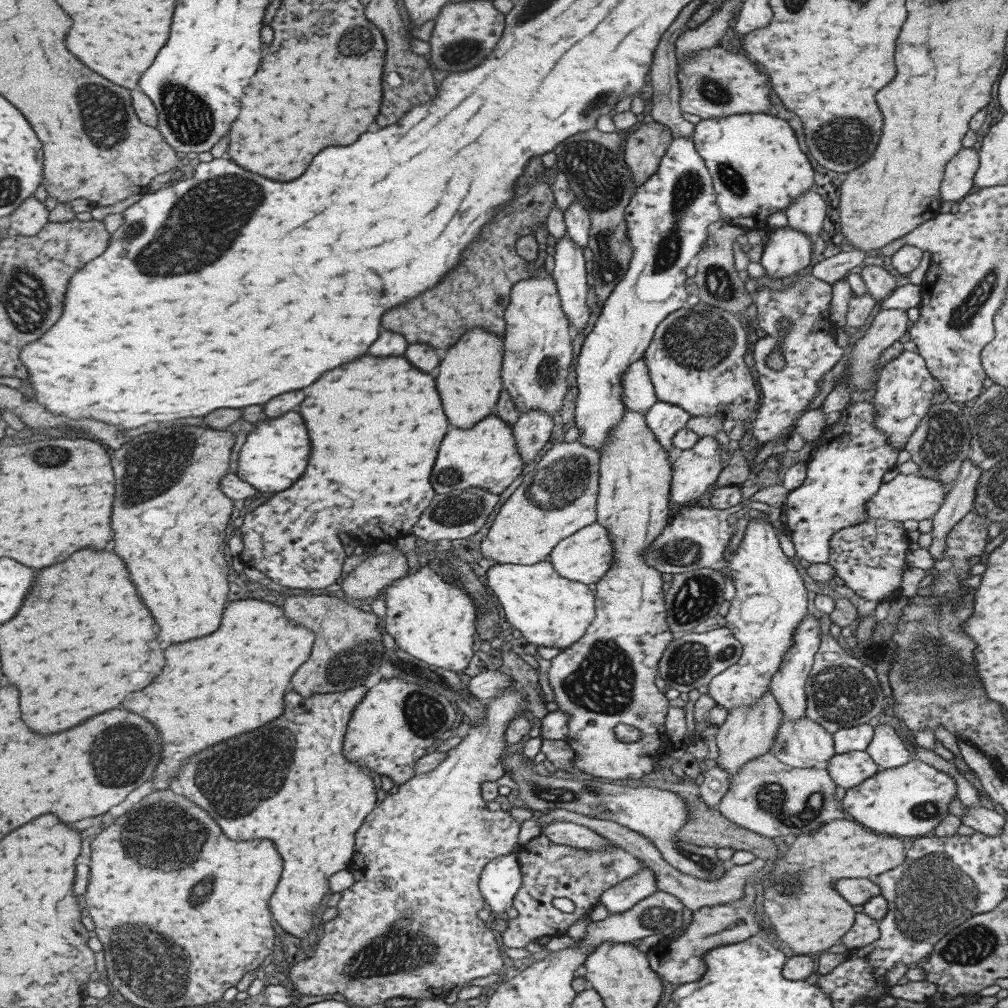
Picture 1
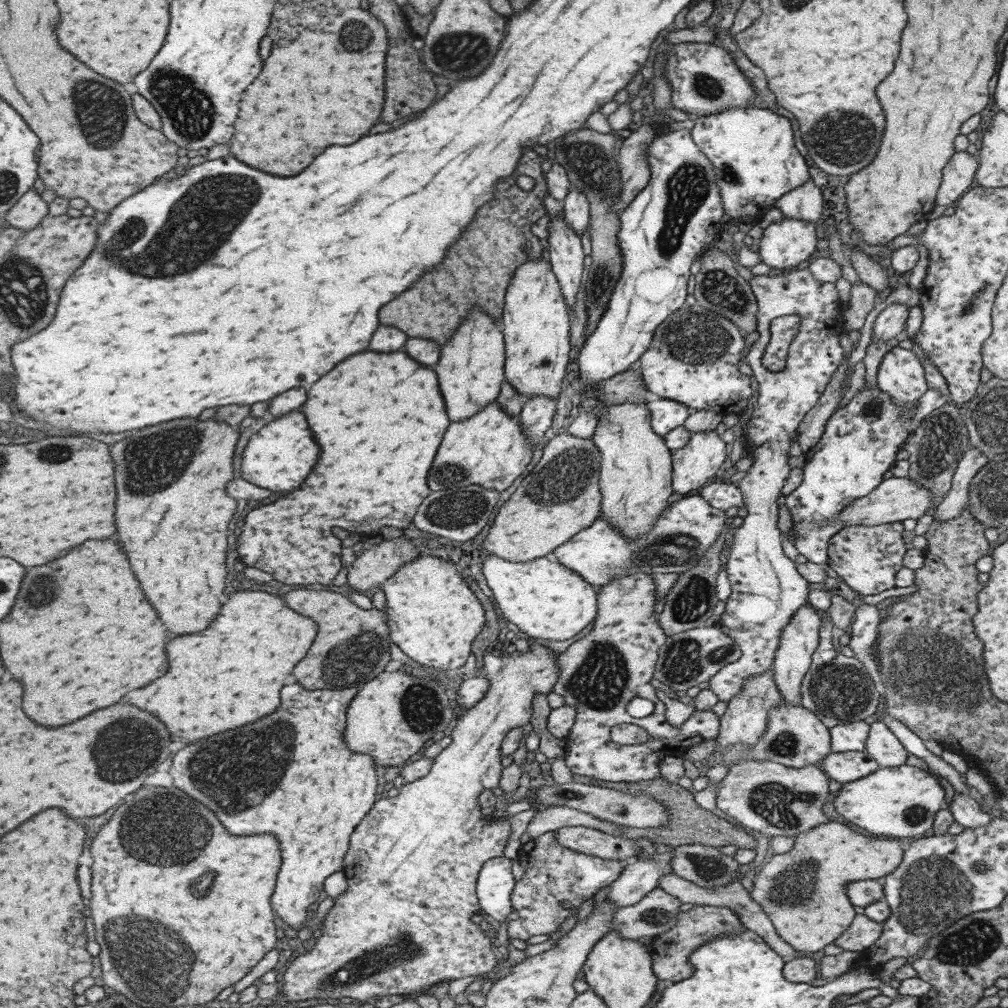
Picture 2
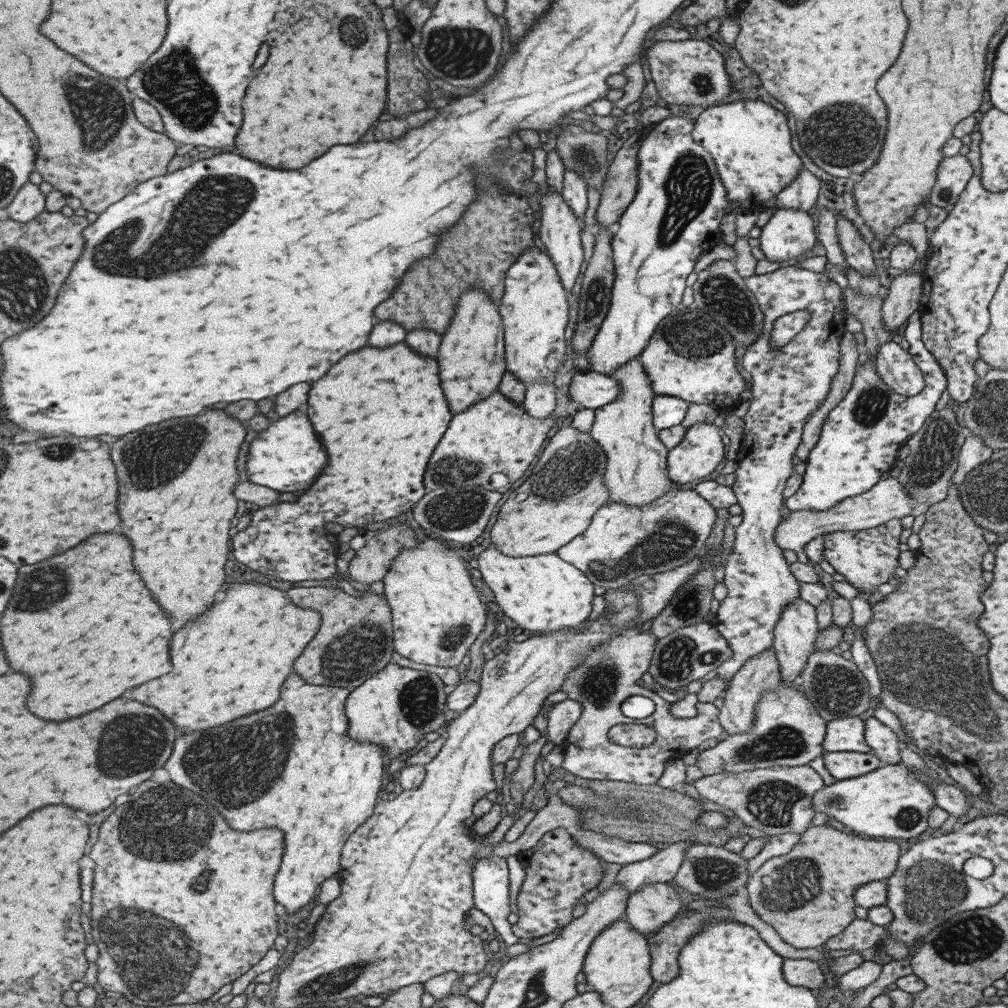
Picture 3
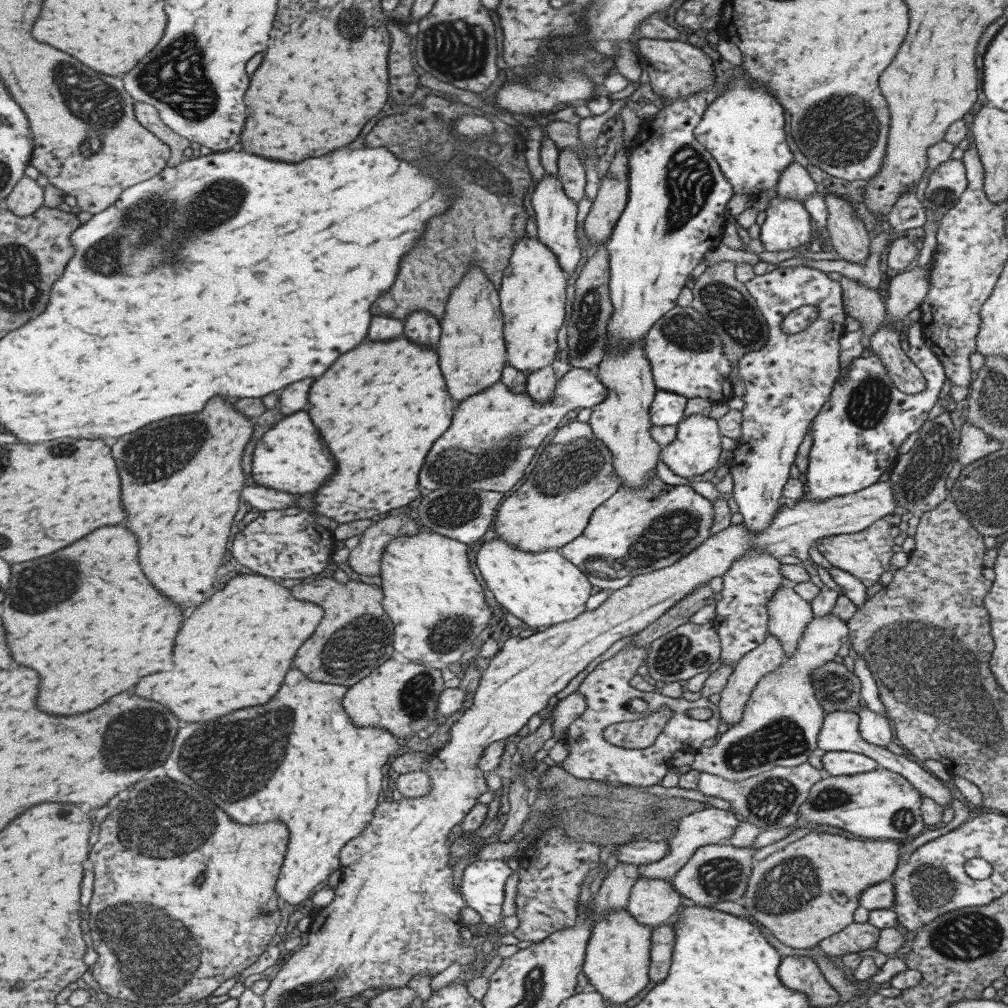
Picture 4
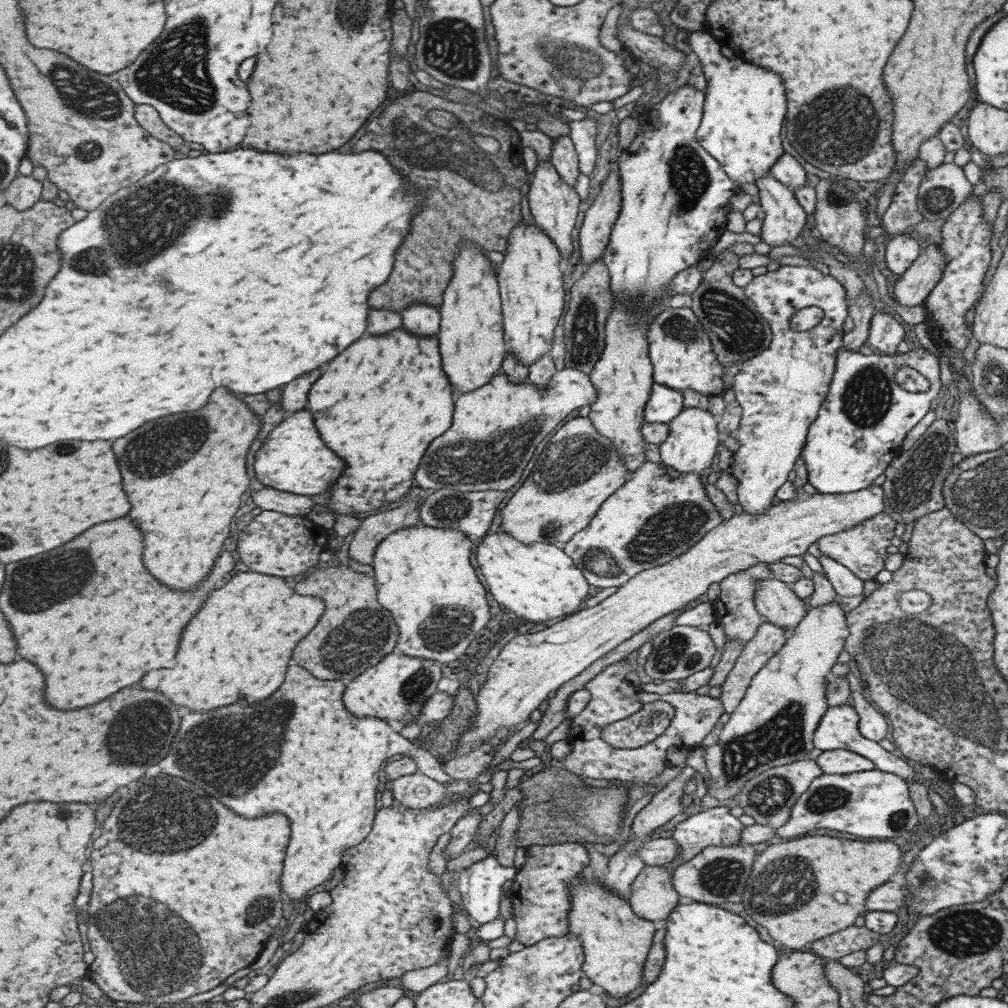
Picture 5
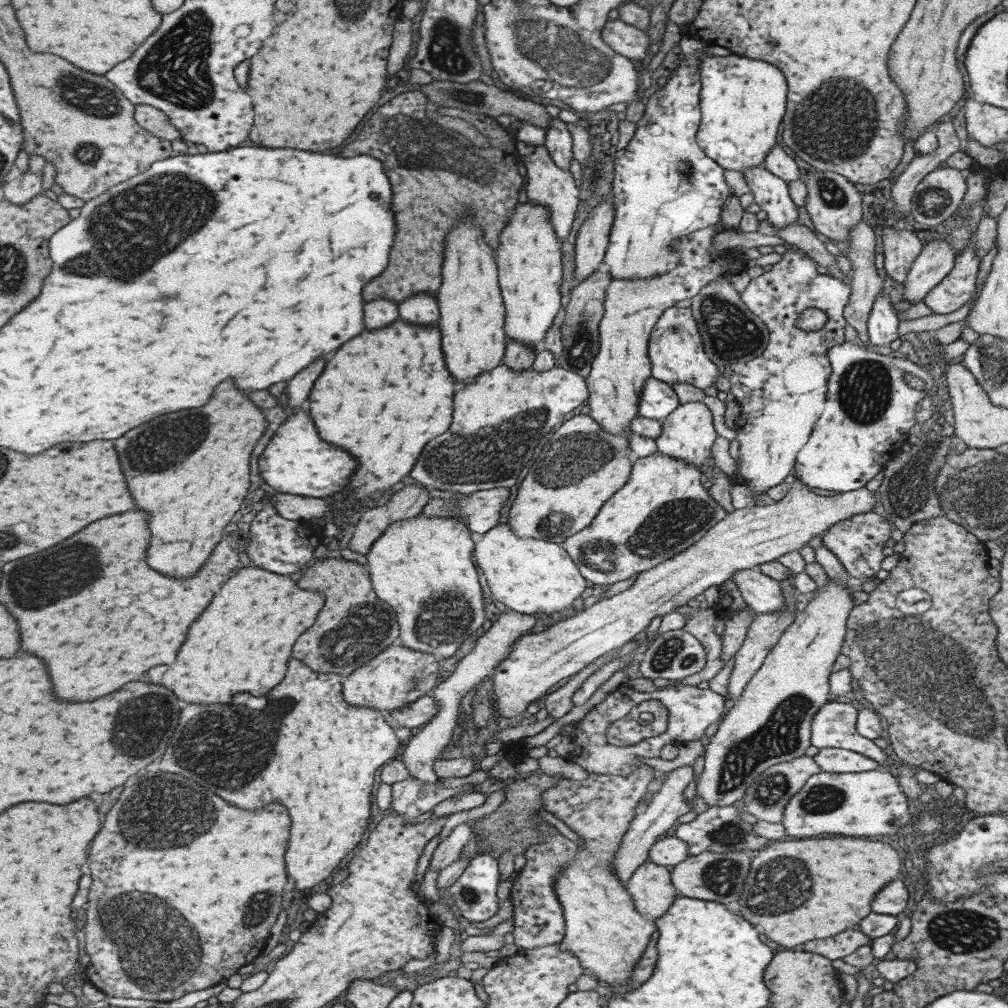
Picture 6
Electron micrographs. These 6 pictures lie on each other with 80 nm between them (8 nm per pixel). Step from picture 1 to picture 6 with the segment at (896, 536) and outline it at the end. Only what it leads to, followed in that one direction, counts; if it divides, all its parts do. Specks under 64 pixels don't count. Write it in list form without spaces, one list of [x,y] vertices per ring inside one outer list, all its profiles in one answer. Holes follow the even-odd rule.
[[[871,510],[863,514],[854,514],[830,526],[823,533],[821,545],[837,557],[849,576],[859,580],[869,580],[873,579],[880,569],[879,563],[884,558],[881,549],[885,547],[885,541],[890,538],[889,532],[892,528],[880,511]]]

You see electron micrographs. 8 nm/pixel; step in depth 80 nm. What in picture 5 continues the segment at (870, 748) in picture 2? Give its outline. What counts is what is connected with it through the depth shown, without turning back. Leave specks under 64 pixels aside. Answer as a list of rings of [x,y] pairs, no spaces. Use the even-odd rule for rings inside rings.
[[[852,667],[845,676],[853,700],[852,707],[858,714],[857,728],[861,736],[879,742],[882,738],[889,737],[889,724],[884,715],[862,695],[863,682],[859,674],[859,670]]]

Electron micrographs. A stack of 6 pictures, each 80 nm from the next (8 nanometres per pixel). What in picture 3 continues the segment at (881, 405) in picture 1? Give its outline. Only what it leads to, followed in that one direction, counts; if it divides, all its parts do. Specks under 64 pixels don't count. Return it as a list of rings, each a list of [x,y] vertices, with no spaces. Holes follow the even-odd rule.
[[[891,340],[876,348],[874,366],[882,381],[893,392],[912,397],[924,387],[921,371],[906,350]]]

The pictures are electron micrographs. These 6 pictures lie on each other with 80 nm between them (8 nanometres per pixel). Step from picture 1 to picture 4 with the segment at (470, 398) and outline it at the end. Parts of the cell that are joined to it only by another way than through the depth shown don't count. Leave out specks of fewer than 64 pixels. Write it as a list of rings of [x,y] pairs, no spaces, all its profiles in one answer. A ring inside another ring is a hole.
[[[471,265],[461,280],[450,290],[440,327],[439,368],[445,378],[447,392],[457,406],[459,401],[489,388],[500,380],[506,365],[502,337],[502,315],[498,290],[487,280],[483,269]]]

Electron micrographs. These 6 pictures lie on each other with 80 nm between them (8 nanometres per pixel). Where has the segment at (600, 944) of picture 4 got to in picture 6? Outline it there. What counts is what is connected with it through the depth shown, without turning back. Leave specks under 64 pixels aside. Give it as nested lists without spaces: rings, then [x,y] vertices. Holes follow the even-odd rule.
[[[637,765],[627,776],[588,774],[583,780],[560,779],[541,796],[543,809],[583,841],[583,846],[577,847],[575,858],[560,870],[552,884],[564,919],[564,935],[558,945],[574,954],[583,969],[597,977],[596,981],[603,980],[611,986],[625,986],[623,982],[630,979],[631,969],[656,931],[654,922],[646,922],[635,911],[612,865],[623,834],[636,816],[635,807],[644,798],[647,785],[655,775],[648,765]]]

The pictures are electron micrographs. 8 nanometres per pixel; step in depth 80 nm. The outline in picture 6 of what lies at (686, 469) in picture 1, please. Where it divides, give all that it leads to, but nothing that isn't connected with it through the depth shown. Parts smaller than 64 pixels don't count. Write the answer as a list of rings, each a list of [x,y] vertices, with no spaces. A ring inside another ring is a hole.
[[[702,402],[678,404],[661,423],[661,434],[654,440],[657,452],[665,457],[685,461],[688,465],[699,468],[709,458],[711,448],[717,437],[711,424],[711,413]]]

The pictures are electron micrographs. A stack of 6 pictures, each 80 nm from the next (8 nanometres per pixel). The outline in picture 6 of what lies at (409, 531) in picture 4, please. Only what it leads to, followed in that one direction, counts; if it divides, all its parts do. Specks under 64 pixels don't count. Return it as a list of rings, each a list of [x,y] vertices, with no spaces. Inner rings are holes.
[[[405,484],[387,496],[387,500],[379,506],[360,513],[360,517],[352,530],[348,548],[353,552],[364,554],[370,549],[371,543],[395,521],[413,518],[422,512],[429,499],[430,489],[416,484]]]

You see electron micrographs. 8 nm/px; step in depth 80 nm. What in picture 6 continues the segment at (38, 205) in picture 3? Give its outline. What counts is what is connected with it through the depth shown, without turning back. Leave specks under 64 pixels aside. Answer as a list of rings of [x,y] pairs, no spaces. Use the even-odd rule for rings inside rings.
[[[13,170],[9,181],[2,186],[4,198],[18,205],[25,205],[42,194],[44,190],[44,173],[20,172]]]

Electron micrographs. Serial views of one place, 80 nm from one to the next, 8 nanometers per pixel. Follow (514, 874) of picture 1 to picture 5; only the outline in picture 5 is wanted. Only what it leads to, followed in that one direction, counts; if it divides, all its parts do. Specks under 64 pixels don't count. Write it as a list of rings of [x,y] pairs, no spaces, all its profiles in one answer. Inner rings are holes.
[[[494,857],[472,862],[455,879],[457,892],[467,916],[482,925],[494,920],[499,912],[501,885],[512,879],[517,870],[501,866]]]

